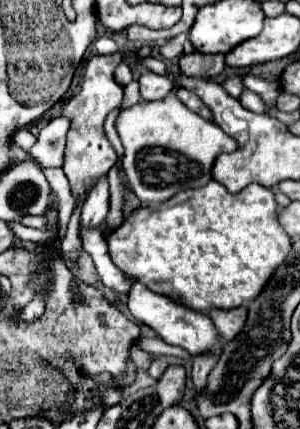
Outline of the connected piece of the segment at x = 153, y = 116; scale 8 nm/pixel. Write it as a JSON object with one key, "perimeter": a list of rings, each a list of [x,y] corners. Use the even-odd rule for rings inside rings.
{"perimeter":[[[175,89],[159,101],[151,101],[151,103],[149,101],[139,101],[137,105],[123,109],[119,113],[117,121],[115,121],[115,129],[121,137],[123,147],[125,147],[123,169],[127,173],[129,187],[135,191],[137,199],[145,205],[163,203],[181,189],[199,189],[199,187],[203,187],[205,183],[211,181],[211,167],[213,167],[215,157],[219,153],[225,153],[225,151],[231,153],[231,151],[237,149],[237,141],[233,137],[229,137],[219,125],[199,117],[197,113],[191,113],[179,101],[179,97],[175,97]]]}

